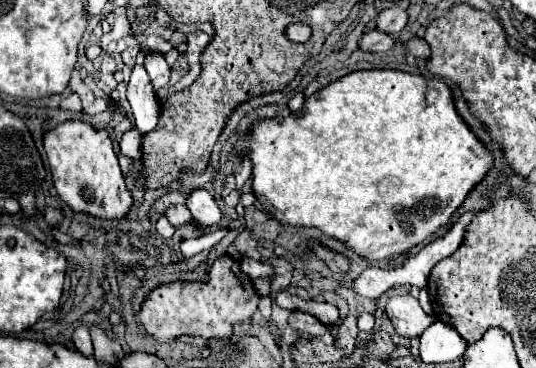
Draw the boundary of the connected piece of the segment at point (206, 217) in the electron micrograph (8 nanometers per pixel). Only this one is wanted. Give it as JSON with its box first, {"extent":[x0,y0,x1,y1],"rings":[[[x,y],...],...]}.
{"extent":[187,189,223,227],"rings":[[[197,189],[189,195],[187,207],[197,223],[203,223],[205,227],[213,227],[223,219],[223,211],[215,203],[213,195],[205,189]]]}

